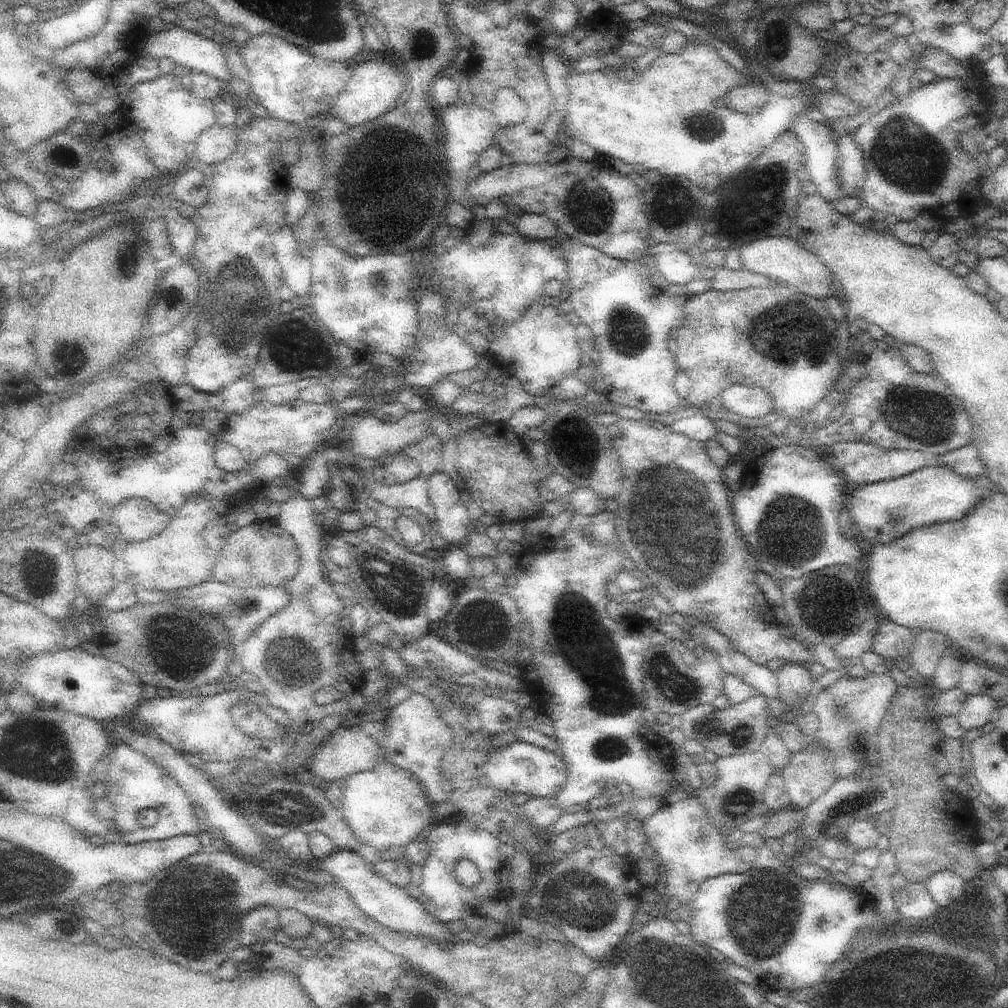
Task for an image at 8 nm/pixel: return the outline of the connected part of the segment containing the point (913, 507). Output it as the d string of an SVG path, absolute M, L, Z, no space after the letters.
M937 464L889 481L850 487L847 501L858 539L866 538L873 545L890 544L915 528L960 520L982 498L983 490L975 481Z

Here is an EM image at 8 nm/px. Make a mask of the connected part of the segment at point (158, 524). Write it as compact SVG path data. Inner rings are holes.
M128 498L112 510L116 526L128 540L148 540L166 530L171 516L142 498Z

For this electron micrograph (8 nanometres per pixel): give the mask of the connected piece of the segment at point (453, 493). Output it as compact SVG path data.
M443 471L434 472L428 482L428 497L435 511L436 531L449 546L463 544L478 527L477 521L470 518L458 488Z

